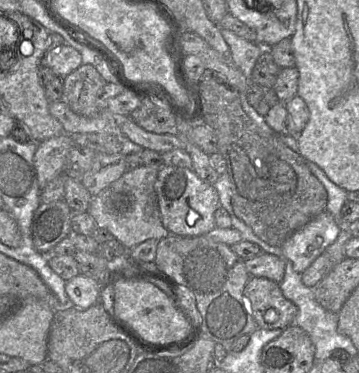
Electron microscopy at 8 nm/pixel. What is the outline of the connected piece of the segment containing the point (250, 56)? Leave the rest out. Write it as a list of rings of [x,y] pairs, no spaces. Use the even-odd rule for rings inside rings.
[[[222,29],[221,32],[229,45],[230,60],[246,77],[250,78],[257,59],[264,50],[269,50],[269,48],[265,48],[258,43],[249,42],[231,30]]]

